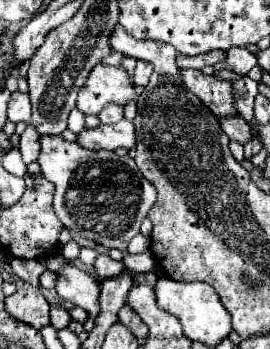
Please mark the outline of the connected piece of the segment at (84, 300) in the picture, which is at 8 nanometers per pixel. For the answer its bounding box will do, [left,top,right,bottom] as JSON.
[56,265,100,331]

